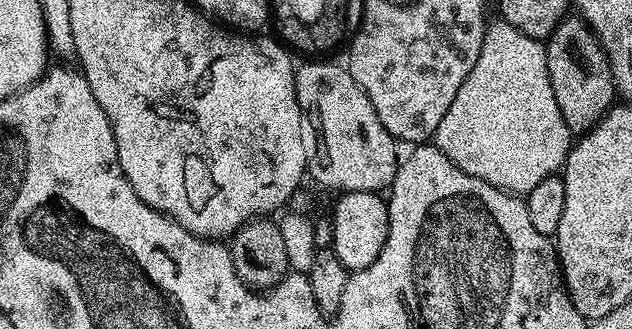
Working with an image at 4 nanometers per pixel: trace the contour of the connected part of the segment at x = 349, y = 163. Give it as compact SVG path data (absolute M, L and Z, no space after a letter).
M312 61L309 65L299 66L296 69L296 98L306 114L311 132L312 129L316 132L317 145L311 146L306 166L310 177L328 189L336 188L336 191L346 193L375 193L391 186L398 164L397 142L388 134L386 127L382 127L382 119L378 119L370 99L343 64L327 65L324 61Z

